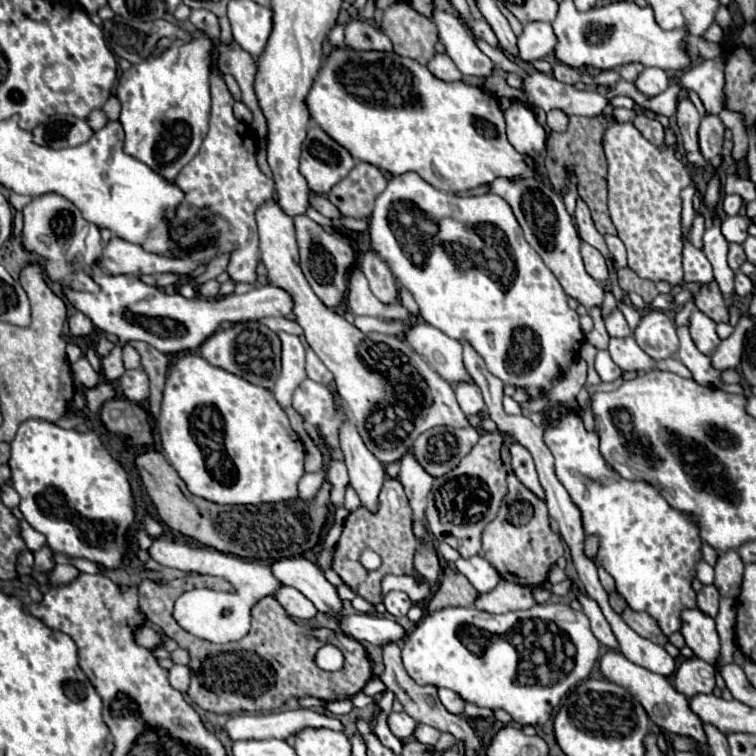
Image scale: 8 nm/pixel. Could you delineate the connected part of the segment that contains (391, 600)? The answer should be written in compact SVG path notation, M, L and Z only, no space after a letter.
M393 590L393 592L387 592L387 594L383 596L383 604L385 604L387 612L389 612L391 616L395 616L395 618L405 616L407 610L413 606L411 598L409 598L405 592L395 592L395 590Z

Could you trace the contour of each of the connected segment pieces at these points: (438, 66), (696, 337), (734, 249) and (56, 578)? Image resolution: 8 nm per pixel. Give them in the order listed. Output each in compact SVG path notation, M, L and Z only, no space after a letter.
M435 54L427 68L439 78L439 80L445 80L445 82L453 82L453 80L461 80L463 74L457 70L457 66L453 64L453 60L447 56L447 54Z
M693 310L693 314L689 316L689 334L691 334L695 346L699 348L699 352L703 352L707 356L721 342L715 332L715 322L711 318L707 318L705 314L701 314L699 310Z
M731 244L729 246L729 260L727 262L729 262L729 268L733 272L737 272L739 266L745 262L745 252L743 252L743 248L739 244Z
M57 564L51 572L51 586L61 586L61 584L67 584L71 582L73 578L79 576L79 570L71 564Z

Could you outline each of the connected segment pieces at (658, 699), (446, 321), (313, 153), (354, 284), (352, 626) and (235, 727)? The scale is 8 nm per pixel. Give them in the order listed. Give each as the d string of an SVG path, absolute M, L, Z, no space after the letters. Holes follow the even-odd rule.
M605 652L601 656L601 662L599 662L599 670L601 674L605 676L605 680L609 682L615 682L623 688L627 688L645 708L645 712L649 714L649 718L663 730L667 732L673 732L673 734L687 734L691 736L693 740L697 740L699 744L705 744L707 738L705 738L705 732L703 732L703 722L701 718L697 718L697 714L693 714L693 710L689 710L689 700L687 696L679 694L677 690L673 690L673 684L659 676L659 674L653 674L633 662L629 662L621 652Z
M405 172L405 174L399 174L399 176L393 176L387 184L387 188L377 196L375 200L375 208L373 208L373 214L369 218L369 234L371 234L371 244L373 244L373 250L381 256L381 260L389 266L389 270L393 272L393 276L397 278L397 282L407 288L415 302L419 304L419 312L421 312L421 318L425 322L429 322L431 326L439 328L441 332L445 332L447 336L455 338L455 340L465 340L469 342L477 354L485 360L487 368L491 374L495 374L497 378L501 378L505 384L511 384L511 386L519 386L519 388L525 388L533 398L539 398L539 390L545 388L545 390L551 390L551 378L559 372L559 370L567 370L569 364L575 360L581 344L583 344L583 332L581 332L581 326L579 326L579 314L575 310L569 308L567 304L567 294L563 292L559 280L553 276L553 272L543 264L541 256L525 242L523 238L523 232L521 232L521 226L517 222L517 218L513 216L513 210L511 206L497 194L489 192L489 194L483 194L483 196L457 196L457 194L447 194L447 192L441 192L437 190L435 186L427 184L423 178L419 178L415 172ZM413 258L423 258L423 264L415 264Z
M319 126L307 128L307 138L301 148L299 172L305 176L313 192L327 194L353 170L353 166L355 162L351 154L331 140Z
M359 268L351 272L347 306L355 316L377 316L383 320L409 320L409 312L401 304L383 304L379 302L367 286L367 278Z
M355 614L355 616L341 616L341 626L345 634L353 636L355 640L367 640L379 648L401 642L407 638L405 628L385 616L367 616L367 614Z
M297 708L287 712L259 714L259 716L233 716L225 722L225 730L231 740L287 740L305 728L329 728L345 730L345 726L329 714L321 714L309 708Z

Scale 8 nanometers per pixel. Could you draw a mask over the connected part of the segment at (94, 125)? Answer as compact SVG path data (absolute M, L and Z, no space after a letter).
M93 110L93 112L89 114L87 122L89 122L91 130L93 130L93 132L97 132L97 130L101 130L101 126L105 126L105 124L107 124L107 116L105 116L105 112L103 112L103 110Z

